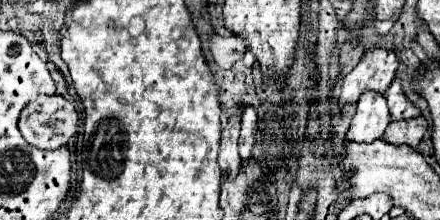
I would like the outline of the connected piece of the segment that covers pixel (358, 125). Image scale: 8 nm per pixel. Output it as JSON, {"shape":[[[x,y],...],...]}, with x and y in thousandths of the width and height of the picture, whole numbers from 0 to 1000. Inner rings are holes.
{"shape":[[[832,414],[809,486],[809,523],[800,532],[795,586],[782,623],[782,650],[845,650],[868,632],[877,577],[886,559],[886,514],[877,477],[877,441],[850,414]]]}

